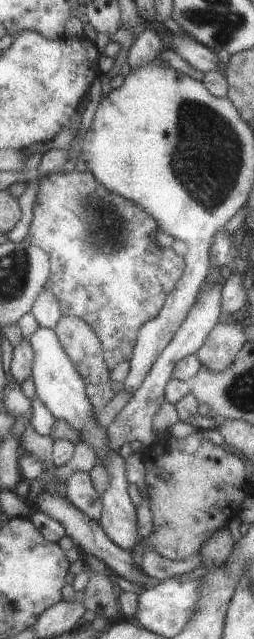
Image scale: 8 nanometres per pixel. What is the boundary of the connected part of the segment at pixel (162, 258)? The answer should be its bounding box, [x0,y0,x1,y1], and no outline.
[23,170,184,369]

